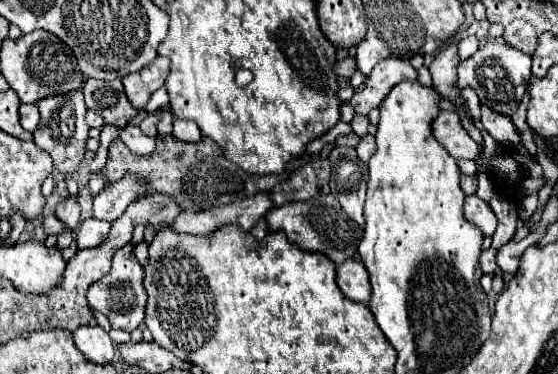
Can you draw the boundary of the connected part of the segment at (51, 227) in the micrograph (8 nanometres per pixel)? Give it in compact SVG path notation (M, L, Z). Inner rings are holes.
M51 215L51 217L43 219L43 229L47 231L47 235L59 235L59 233L67 231L67 225L63 221L59 221L55 215Z

